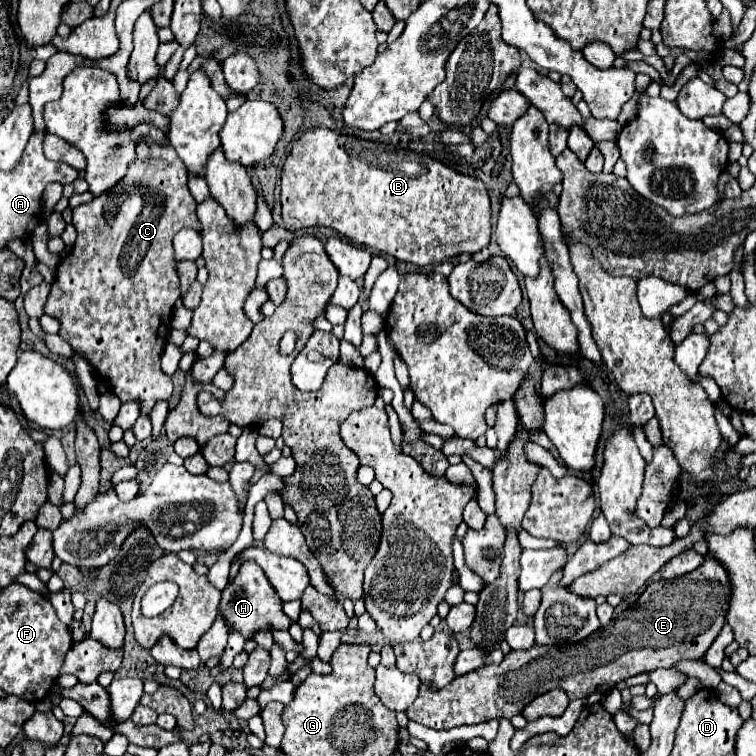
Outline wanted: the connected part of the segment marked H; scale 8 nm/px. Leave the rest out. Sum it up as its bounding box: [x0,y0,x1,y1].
[219,561,291,641]

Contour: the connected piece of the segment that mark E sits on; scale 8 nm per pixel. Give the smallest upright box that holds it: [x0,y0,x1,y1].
[407,555,729,729]

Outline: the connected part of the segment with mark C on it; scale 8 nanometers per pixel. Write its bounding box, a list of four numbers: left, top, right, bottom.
[45,141,201,415]

